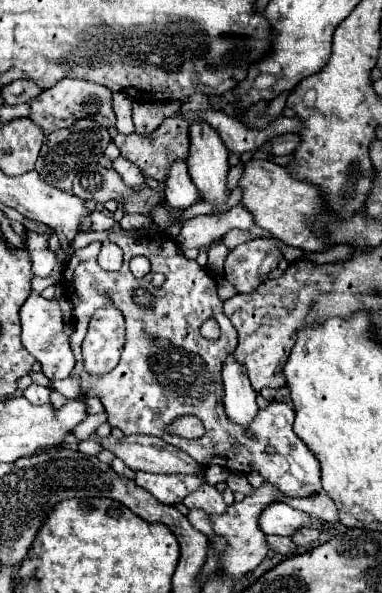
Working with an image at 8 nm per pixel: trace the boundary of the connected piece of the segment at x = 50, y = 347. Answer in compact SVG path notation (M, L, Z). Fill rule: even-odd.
M56 285L56 300L46 300L40 294L32 292L24 306L20 308L20 326L22 326L22 344L24 348L42 364L42 372L50 380L62 380L68 378L76 360L68 346L68 336L64 334L64 322L58 306L58 298L65 295L64 286Z

